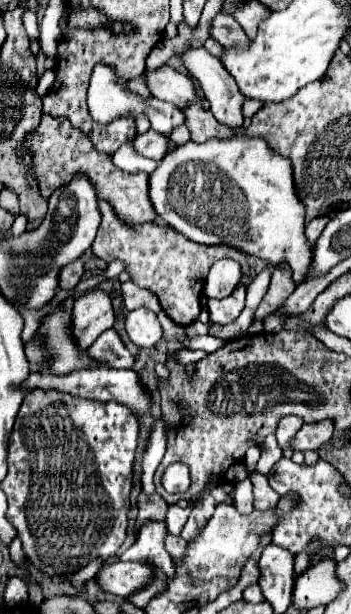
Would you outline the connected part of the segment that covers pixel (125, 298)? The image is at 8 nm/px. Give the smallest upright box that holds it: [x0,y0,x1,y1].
[120,282,162,314]

